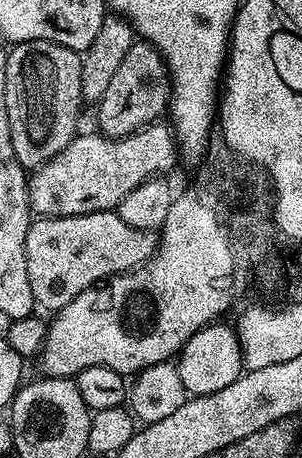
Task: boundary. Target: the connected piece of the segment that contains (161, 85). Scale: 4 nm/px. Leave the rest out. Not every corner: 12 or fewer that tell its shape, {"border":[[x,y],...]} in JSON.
{"border":[[133,41],[95,107],[99,133],[151,126],[172,97],[164,58]]}

